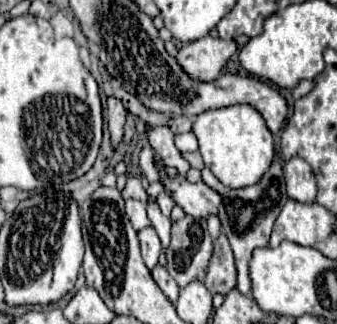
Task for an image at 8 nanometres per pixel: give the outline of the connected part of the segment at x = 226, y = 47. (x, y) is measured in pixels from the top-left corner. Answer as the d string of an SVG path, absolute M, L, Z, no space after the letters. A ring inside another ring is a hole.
M205 35L179 49L177 61L191 77L199 81L213 81L219 77L225 63L237 53L235 39L219 39Z

